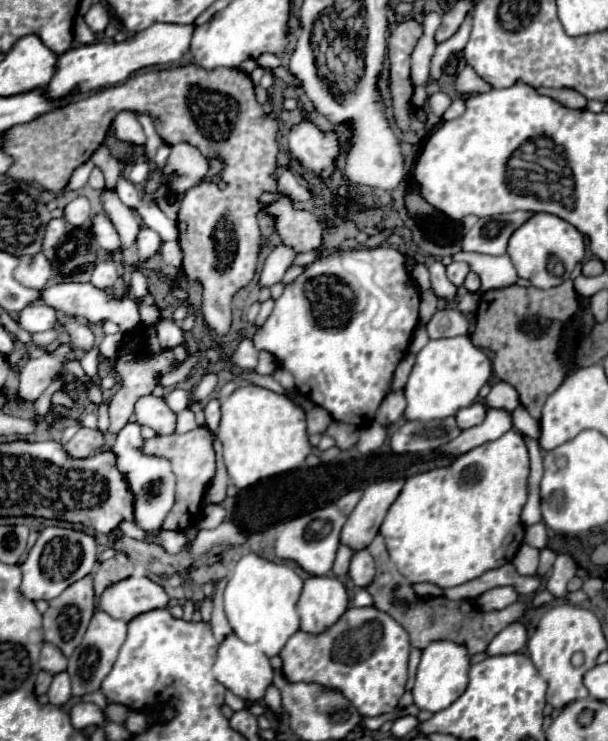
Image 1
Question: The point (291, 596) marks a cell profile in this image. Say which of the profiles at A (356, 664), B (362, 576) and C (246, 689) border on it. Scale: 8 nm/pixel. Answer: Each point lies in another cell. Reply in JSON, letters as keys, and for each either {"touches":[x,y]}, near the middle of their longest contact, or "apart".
{"A":{"touches":[287,641]},"B":"apart","C":{"touches":[251,644]}}

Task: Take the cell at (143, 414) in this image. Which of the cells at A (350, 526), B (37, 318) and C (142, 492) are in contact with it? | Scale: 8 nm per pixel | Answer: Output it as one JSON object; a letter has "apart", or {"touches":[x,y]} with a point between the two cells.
{"A":"apart","B":"apart","C":{"touches":[137,421]}}

